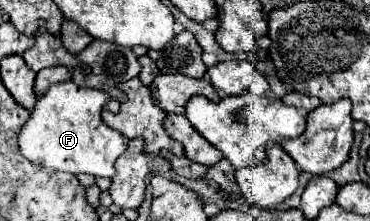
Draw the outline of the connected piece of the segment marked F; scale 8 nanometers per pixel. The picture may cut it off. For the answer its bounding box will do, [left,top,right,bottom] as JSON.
[19,81,127,177]

